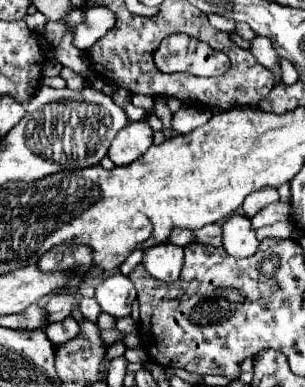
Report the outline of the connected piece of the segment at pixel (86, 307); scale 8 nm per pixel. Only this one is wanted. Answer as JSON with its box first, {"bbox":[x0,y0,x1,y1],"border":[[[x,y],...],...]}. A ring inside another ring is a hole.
{"bbox":[80,297,102,323],"border":[[[84,297],[82,299],[82,303],[80,303],[80,311],[82,311],[82,315],[84,315],[84,319],[90,319],[92,323],[96,323],[96,319],[98,319],[98,315],[102,313],[102,309],[98,307],[98,303],[96,303],[96,299],[92,297]]]}

